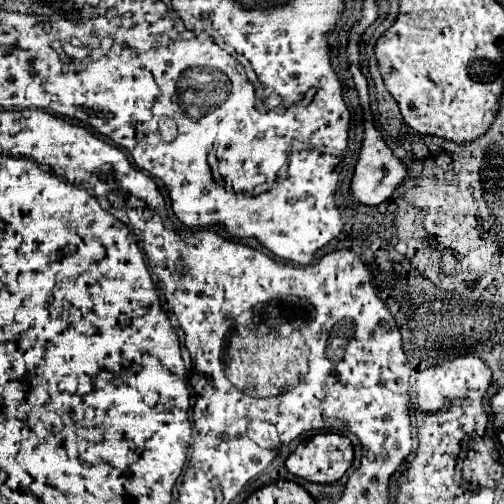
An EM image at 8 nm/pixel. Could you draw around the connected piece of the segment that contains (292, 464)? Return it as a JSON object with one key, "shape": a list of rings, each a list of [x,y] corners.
{"shape":[[[324,432],[302,442],[286,460],[286,468],[300,478],[330,484],[340,480],[354,462],[350,438]]]}

